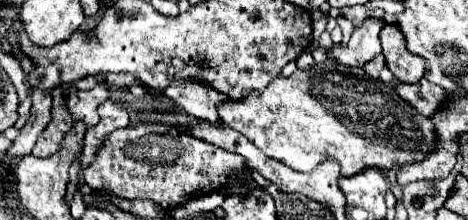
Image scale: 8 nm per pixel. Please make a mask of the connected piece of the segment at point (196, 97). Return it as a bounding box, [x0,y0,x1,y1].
[163,80,227,122]

